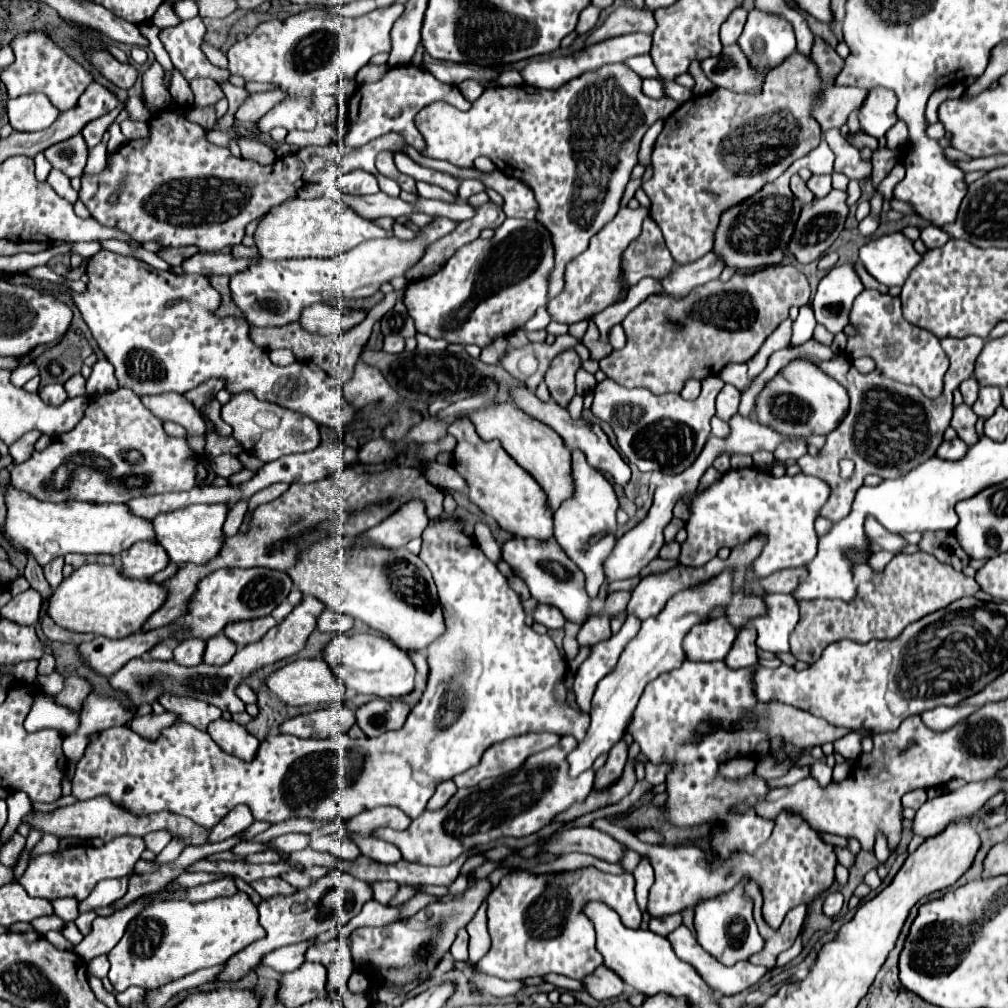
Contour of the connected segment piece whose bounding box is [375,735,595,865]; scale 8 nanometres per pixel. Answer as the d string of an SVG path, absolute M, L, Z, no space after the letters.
M565 735L565 737L561 737L561 741L557 745L543 749L539 753L533 753L519 769L515 769L507 775L495 777L495 779L483 779L477 787L459 789L451 797L447 807L443 807L439 811L425 811L405 831L379 829L379 831L375 831L375 837L395 843L401 849L405 861L413 861L413 863L421 863L421 865L443 865L443 863L451 863L453 859L457 859L465 849L471 849L471 847L477 847L483 843L491 843L501 837L531 835L531 833L543 829L555 815L559 815L573 803L581 803L593 791L595 771L585 771L583 775L579 775L579 779L567 779L565 755L567 755L567 751L571 751L571 747L575 747L575 743L577 743L575 737Z

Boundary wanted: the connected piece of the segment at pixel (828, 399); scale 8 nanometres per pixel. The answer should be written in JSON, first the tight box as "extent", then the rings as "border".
{"extent":[757,361,849,435],"border":[[[799,361],[783,367],[775,379],[771,379],[757,397],[757,419],[767,423],[785,435],[813,435],[831,433],[847,415],[849,393],[827,373],[819,371],[813,363]]]}

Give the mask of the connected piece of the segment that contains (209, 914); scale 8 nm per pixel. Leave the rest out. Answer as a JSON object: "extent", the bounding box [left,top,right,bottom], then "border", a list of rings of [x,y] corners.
{"extent":[107,891,263,991],"border":[[[237,891],[231,897],[217,897],[217,899],[209,899],[201,903],[155,901],[149,907],[145,907],[135,919],[131,919],[121,941],[107,953],[107,959],[111,963],[109,981],[113,983],[115,991],[125,991],[131,985],[137,985],[143,989],[159,987],[173,979],[185,977],[187,973],[193,973],[197,969],[221,965],[235,951],[241,951],[243,947],[253,943],[255,937],[263,937],[263,927],[259,925],[255,903],[243,891]]]}

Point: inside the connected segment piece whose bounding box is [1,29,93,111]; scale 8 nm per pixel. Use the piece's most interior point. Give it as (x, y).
(41, 66)

